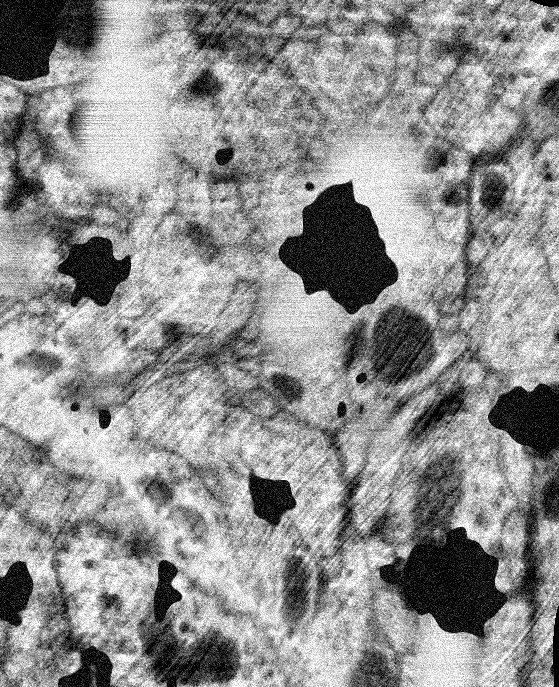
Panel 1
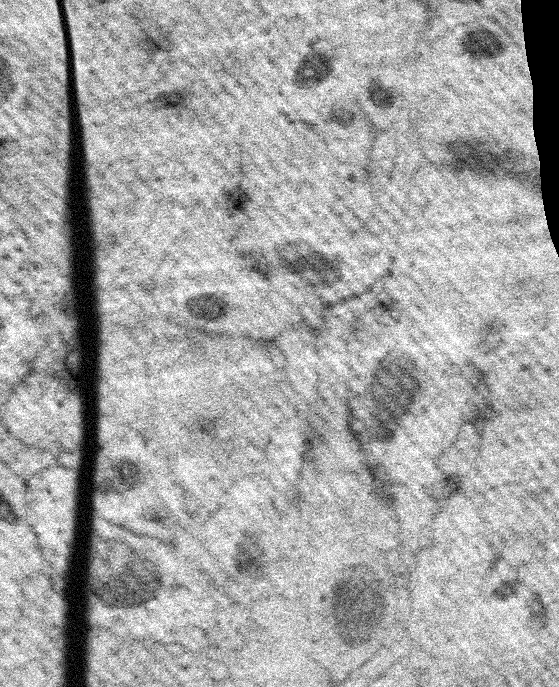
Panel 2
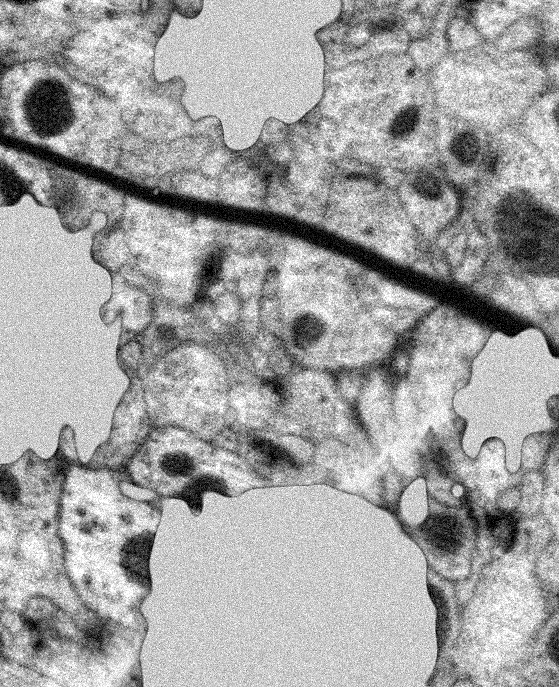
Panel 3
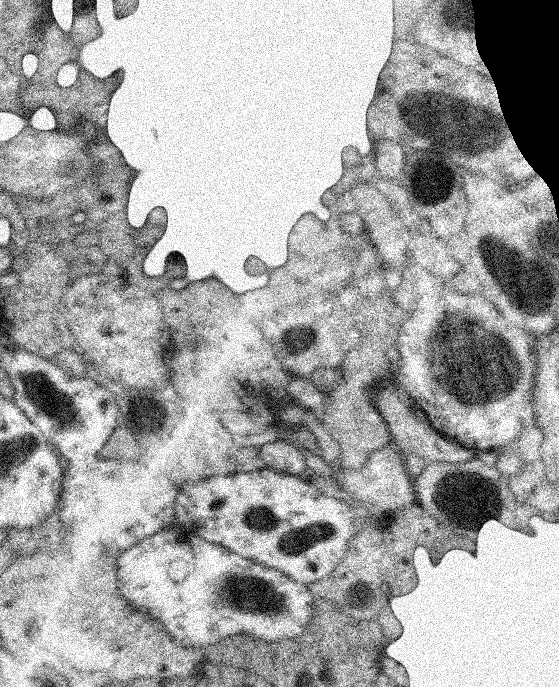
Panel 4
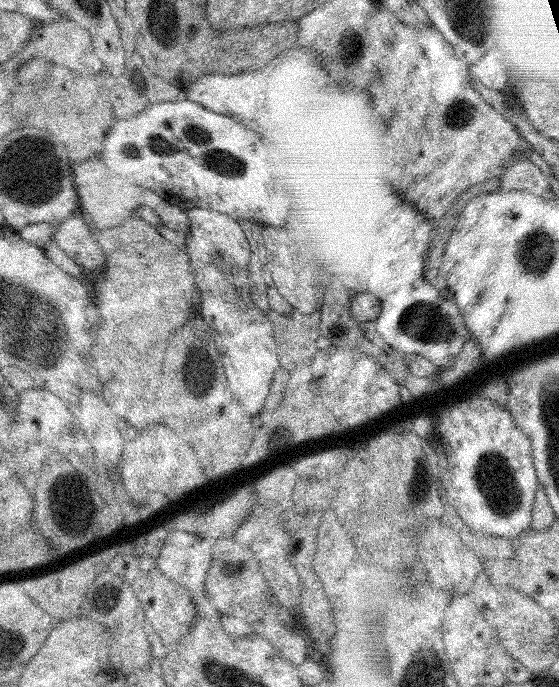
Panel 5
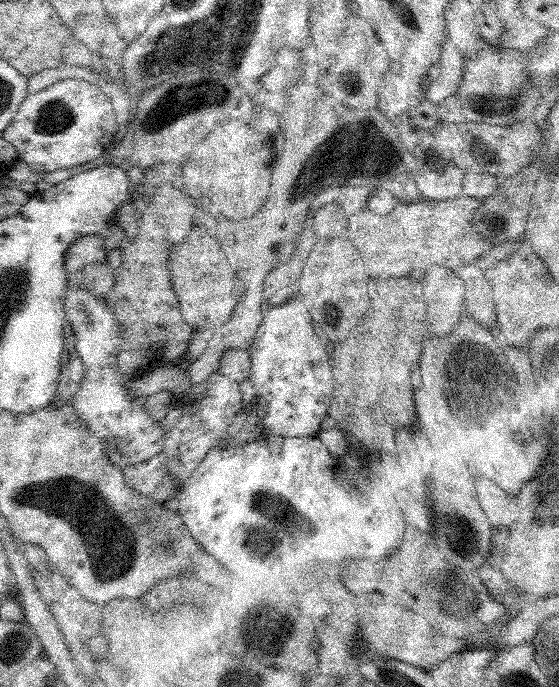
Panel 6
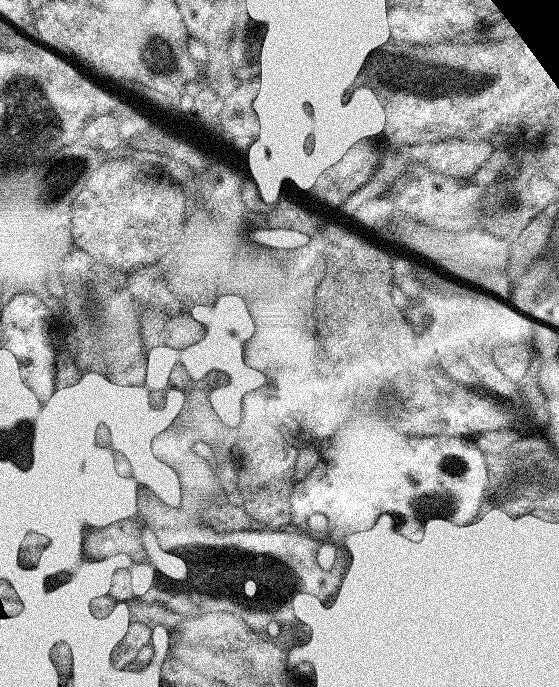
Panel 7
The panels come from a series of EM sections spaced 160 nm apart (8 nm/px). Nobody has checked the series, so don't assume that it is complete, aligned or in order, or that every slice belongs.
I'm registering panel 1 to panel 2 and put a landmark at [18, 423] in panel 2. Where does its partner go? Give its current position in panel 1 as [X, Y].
[65, 467]

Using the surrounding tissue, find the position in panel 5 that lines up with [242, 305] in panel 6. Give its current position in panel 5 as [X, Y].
[304, 371]

